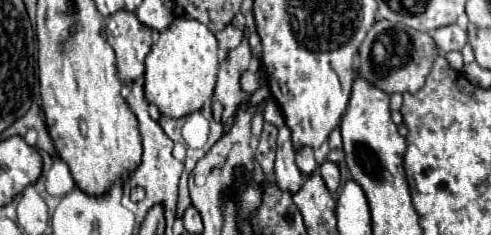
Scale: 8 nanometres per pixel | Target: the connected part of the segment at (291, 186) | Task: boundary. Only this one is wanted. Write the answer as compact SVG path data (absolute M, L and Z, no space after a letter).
M279 128L277 138L277 160L275 160L275 184L289 194L295 194L303 186L303 176L295 166L295 152L291 146L291 130Z

